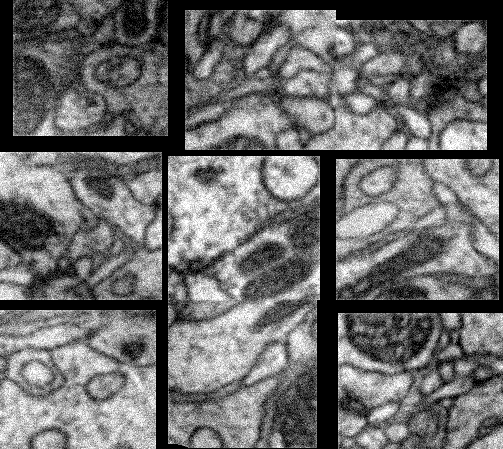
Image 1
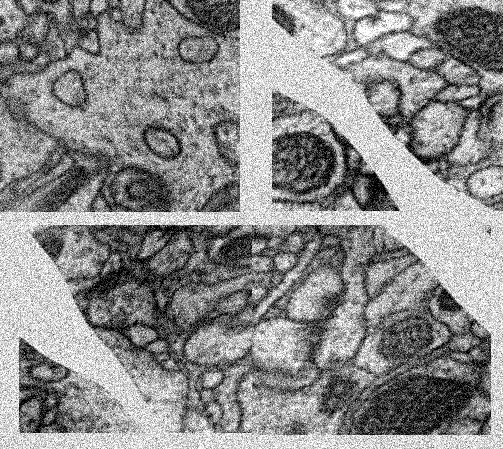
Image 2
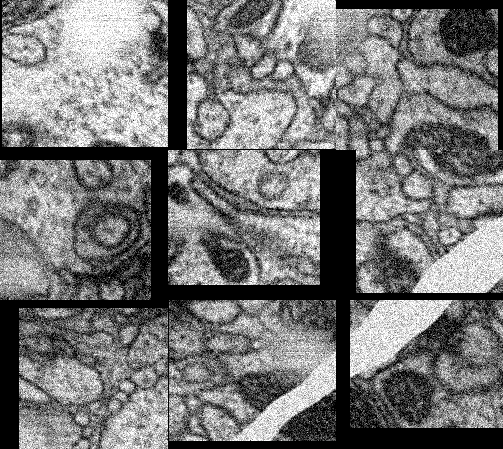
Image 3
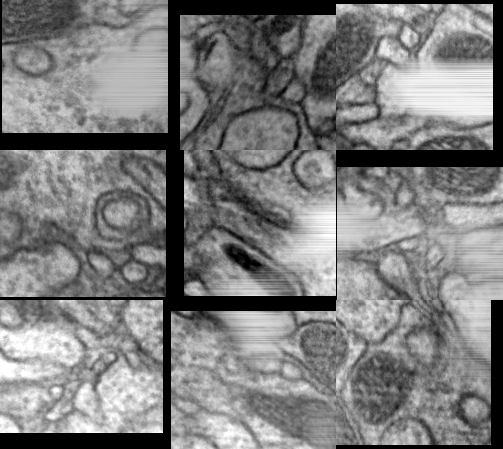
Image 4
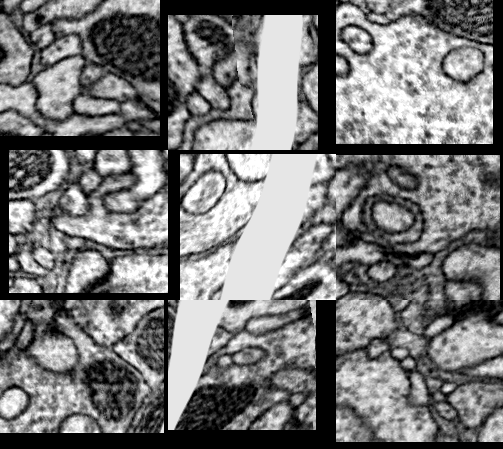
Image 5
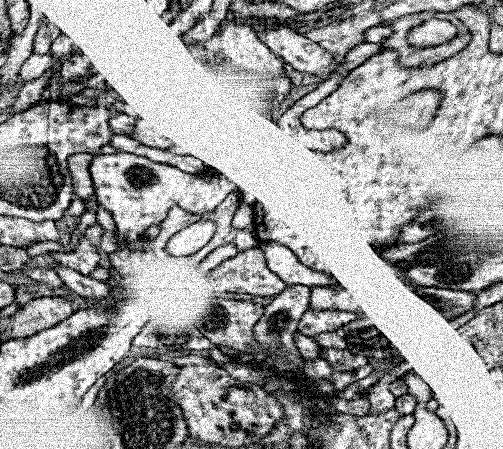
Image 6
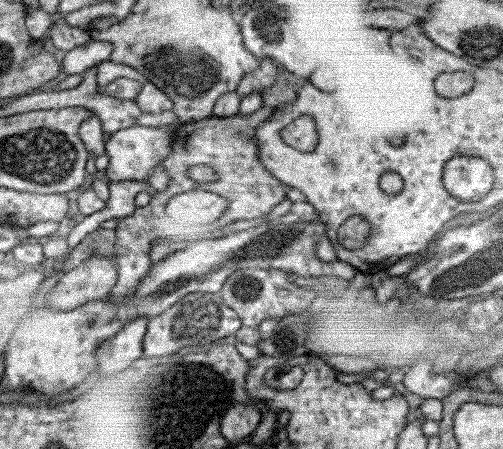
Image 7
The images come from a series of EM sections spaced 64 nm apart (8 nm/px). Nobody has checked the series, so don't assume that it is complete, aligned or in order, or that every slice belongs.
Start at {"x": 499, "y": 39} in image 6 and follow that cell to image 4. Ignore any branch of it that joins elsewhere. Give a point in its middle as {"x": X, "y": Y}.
{"x": 34, "y": 61}

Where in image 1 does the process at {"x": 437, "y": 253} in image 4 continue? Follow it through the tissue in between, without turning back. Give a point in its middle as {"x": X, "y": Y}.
{"x": 398, "y": 433}

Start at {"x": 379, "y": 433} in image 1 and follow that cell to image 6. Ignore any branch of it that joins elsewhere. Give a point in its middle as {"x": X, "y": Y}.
{"x": 50, "y": 278}

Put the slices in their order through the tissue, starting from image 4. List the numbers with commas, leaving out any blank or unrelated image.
4, 5, 3, 2, 7, 1, 6

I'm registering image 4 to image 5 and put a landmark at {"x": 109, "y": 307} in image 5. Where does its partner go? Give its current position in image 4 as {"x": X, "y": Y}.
{"x": 362, "y": 303}

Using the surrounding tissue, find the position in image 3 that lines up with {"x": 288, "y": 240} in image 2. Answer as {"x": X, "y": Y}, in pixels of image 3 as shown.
{"x": 449, "y": 221}

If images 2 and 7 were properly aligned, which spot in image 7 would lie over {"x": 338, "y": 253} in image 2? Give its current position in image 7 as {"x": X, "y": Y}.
{"x": 112, "y": 234}

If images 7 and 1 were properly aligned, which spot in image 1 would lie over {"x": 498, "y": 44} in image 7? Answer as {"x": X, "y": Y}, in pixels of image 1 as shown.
{"x": 151, "y": 344}

